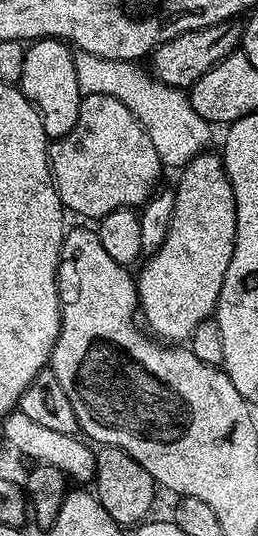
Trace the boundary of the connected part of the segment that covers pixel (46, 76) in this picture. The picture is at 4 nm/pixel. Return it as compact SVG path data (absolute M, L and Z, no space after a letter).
M54 37L30 42L23 54L25 63L21 63L17 88L27 96L37 115L41 115L41 127L45 127L47 138L64 137L73 129L73 123L77 123L77 111L81 111L84 99L79 92L75 55L62 40Z

